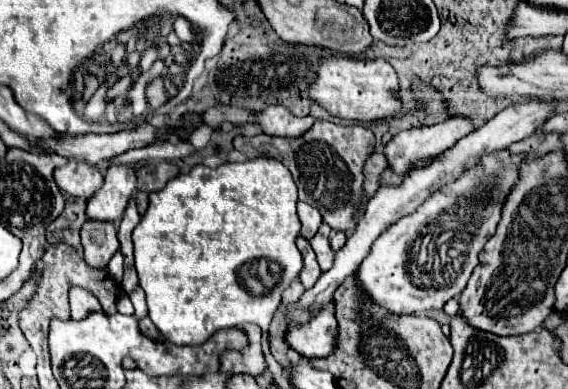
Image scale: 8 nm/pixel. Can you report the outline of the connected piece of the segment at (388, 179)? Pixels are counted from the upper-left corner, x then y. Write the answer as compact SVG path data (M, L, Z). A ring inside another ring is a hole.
M386 170L386 172L380 174L380 186L400 186L406 176L408 176L408 172L406 174L396 174L394 170Z

